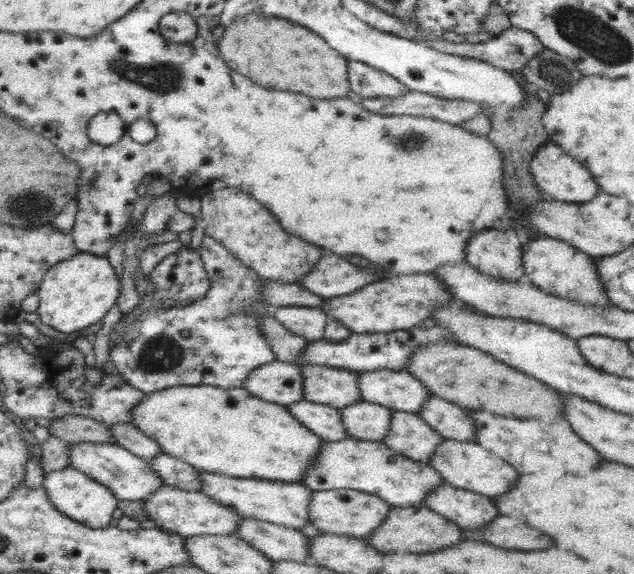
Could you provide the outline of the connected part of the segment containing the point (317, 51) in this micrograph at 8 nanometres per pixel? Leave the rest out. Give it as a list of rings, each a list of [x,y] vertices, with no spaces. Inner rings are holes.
[[[260,16],[249,21],[239,20],[226,28],[217,45],[226,63],[234,71],[250,75],[250,79],[262,83],[264,87],[318,95],[318,99],[346,97],[352,90],[349,59],[332,49],[328,41],[322,39],[318,33],[298,23],[272,16]],[[274,43],[278,51],[270,49]]]

